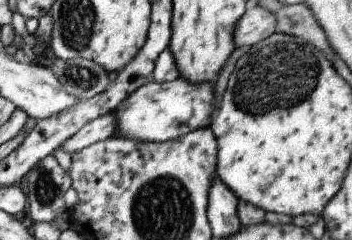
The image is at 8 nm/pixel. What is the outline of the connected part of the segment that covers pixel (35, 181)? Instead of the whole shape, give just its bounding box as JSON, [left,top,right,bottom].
[21,155,70,223]

